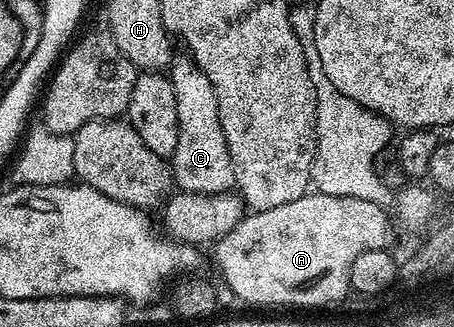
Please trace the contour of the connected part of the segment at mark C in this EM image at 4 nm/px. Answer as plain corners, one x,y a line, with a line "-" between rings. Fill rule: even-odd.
187,55
173,56
170,76
178,123
178,147
170,159
175,184
186,193
229,192
236,184
236,176
218,115
218,95
214,95
214,86

